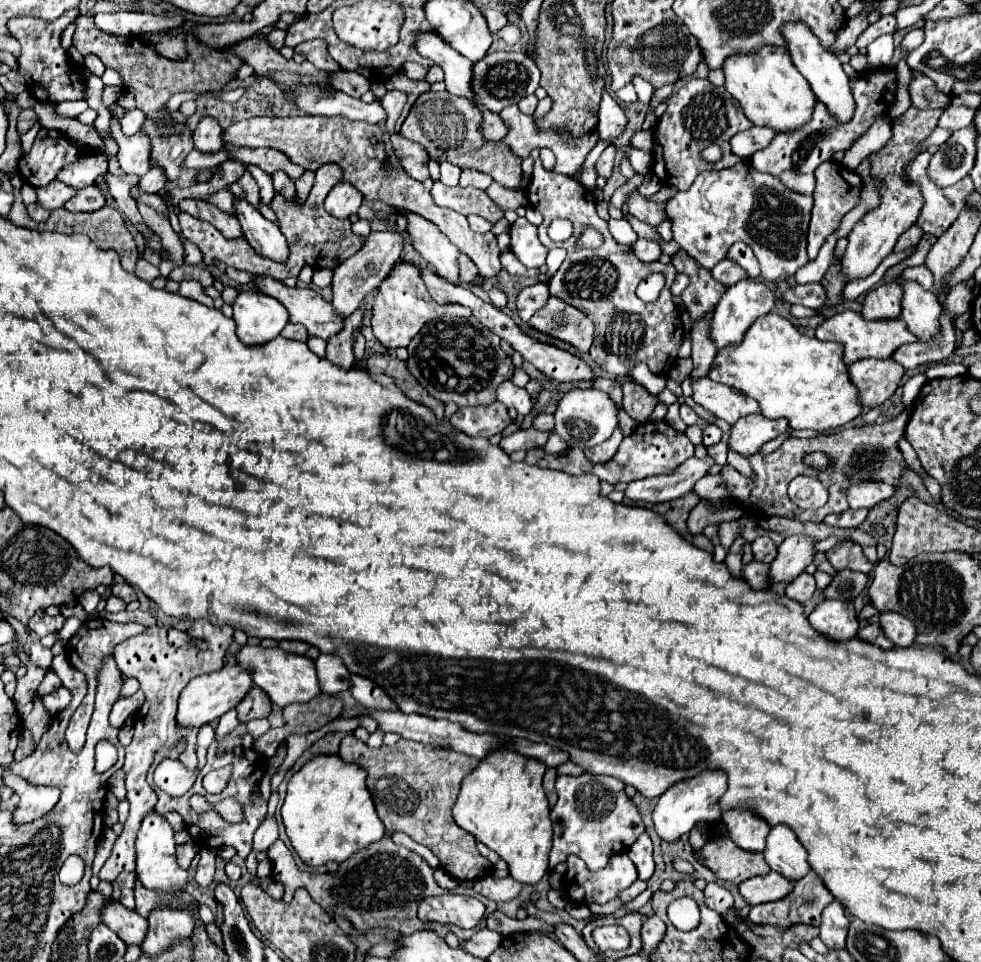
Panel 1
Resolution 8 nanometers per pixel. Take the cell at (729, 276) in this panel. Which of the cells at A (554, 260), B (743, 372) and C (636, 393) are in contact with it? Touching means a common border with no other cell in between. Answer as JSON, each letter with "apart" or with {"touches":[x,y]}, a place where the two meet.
{"A":"apart","B":"apart","C":"apart"}

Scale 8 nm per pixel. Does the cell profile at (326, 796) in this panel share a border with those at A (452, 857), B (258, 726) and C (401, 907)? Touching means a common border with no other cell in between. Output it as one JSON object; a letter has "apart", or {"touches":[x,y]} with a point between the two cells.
{"A":{"touches":[367,788]},"B":"apart","C":{"touches":[361,849]}}

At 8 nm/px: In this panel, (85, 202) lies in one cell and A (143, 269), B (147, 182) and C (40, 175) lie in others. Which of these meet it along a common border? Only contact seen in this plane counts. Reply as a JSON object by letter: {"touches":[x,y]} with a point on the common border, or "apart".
{"A":"apart","B":"apart","C":"apart"}

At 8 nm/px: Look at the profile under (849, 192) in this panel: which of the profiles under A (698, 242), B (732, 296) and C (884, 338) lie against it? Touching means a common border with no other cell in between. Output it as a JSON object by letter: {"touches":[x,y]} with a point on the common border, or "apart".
{"A":{"touches":[808,227]},"B":"apart","C":"apart"}

